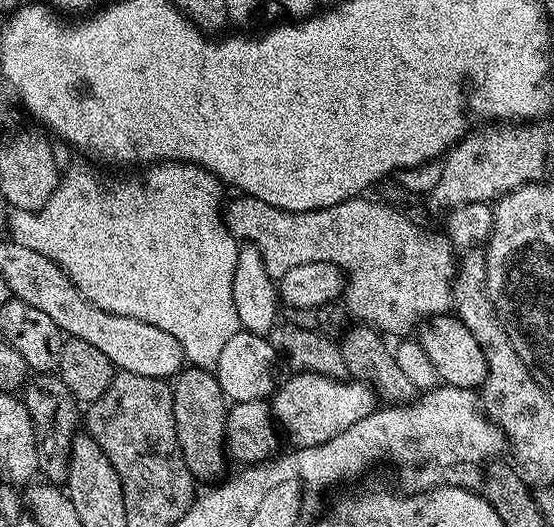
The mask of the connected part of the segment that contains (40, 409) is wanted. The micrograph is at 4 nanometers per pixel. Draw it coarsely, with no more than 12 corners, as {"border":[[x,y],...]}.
{"border":[[55,373],[32,374],[21,398],[38,474],[66,484],[81,403]]}

